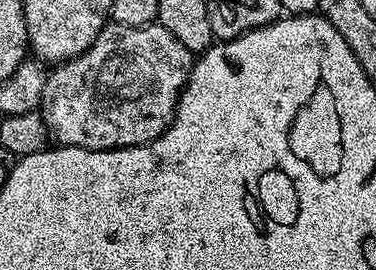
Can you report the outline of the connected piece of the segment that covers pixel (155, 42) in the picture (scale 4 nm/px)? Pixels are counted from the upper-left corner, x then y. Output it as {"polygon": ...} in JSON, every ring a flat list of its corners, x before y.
{"polygon":[[114,21,101,29,99,38,76,59,58,64,48,74,41,114,50,138,65,147,84,147,90,151,112,151,118,147,140,147,165,133,175,119,179,95,191,76,193,53,158,25,130,27]]}

